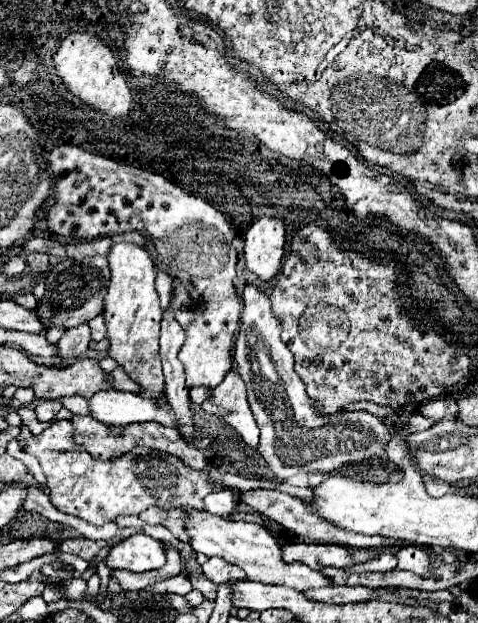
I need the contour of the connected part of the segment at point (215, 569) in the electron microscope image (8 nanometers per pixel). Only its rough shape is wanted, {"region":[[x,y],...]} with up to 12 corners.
{"region":[[219,557],[203,565],[213,583],[243,581],[247,575]]}

